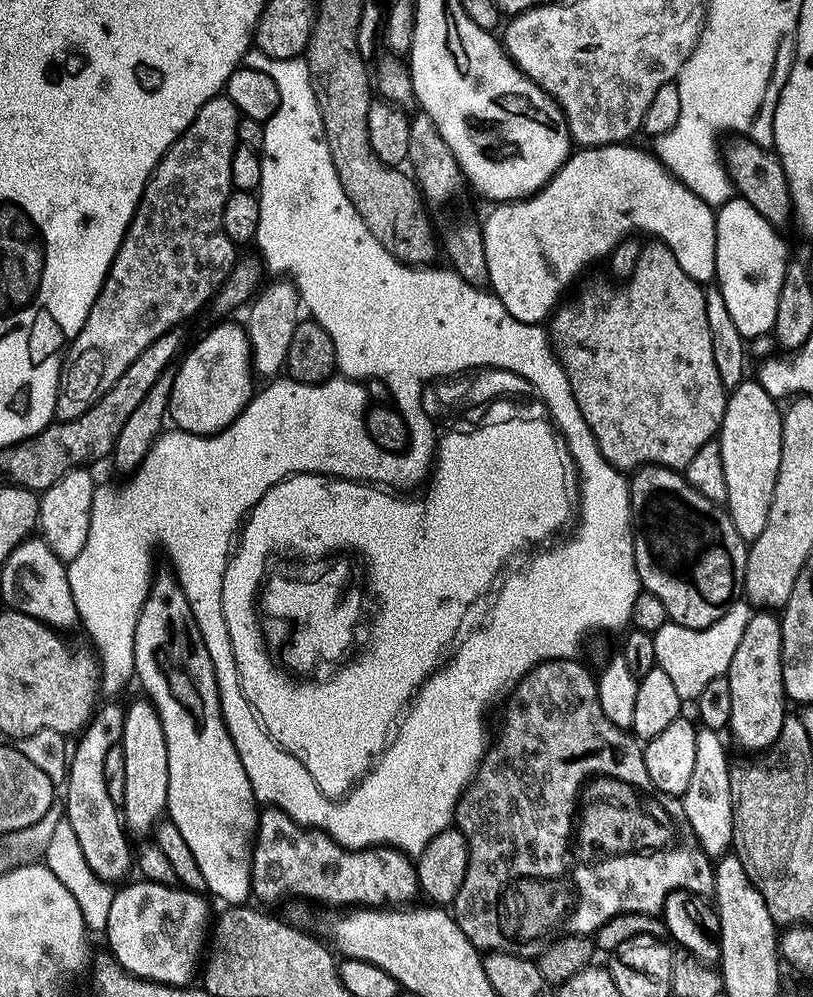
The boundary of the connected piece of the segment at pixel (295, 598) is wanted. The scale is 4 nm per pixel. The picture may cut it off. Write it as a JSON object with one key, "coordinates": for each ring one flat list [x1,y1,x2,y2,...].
{"coordinates":[[272,574,268,576,270,587,267,590,265,602,262,607,270,618,276,618,287,622,289,625,296,624,296,629,288,632,288,642,282,653,283,661,298,674,308,674,312,667,320,659,330,662,340,662,340,653,350,652,354,644,355,626,360,623,356,611,362,607,354,598,340,600,340,588,332,576,317,575,315,578,301,578,296,576,284,576,285,574]]}

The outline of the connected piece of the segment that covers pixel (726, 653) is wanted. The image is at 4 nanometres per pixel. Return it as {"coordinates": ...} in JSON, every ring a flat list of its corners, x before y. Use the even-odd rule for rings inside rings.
{"coordinates":[[733,602,726,614,718,618,718,622,705,628,687,628,667,622,654,633,656,667,666,670,666,675,670,677,670,682,674,682,674,690,678,690,681,701,696,702,711,681,727,673,730,658,734,658,734,650,738,650,738,642,742,642,742,634,746,630,746,622,753,614,753,609,747,603,740,603]]}

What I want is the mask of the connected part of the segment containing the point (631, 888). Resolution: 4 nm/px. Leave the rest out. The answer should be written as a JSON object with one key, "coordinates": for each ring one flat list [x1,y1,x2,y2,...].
{"coordinates":[[579,659,570,660,546,660,543,664,535,664,529,672,516,683,515,688,508,693,503,701,504,713,500,716,500,733,495,733,494,743,484,753,479,769,472,781,468,785,465,793,461,796,460,801,456,804,456,815,454,817,455,827,468,839,468,866,466,868,466,878,454,901,454,915,456,925,462,930,462,934,466,934,466,938,470,938,472,945,481,953,491,954,494,952,507,952,510,956,526,956,529,958,538,958,544,953,545,946,552,943,553,940,561,936,592,936,599,928,606,923,608,919,614,918,615,915,622,915,623,912,646,912,659,913,664,907,666,898,671,892,677,892,679,888,687,892,693,892,699,896,707,897,709,893,715,889,716,873,714,871,713,861,707,856,700,844,696,841,694,830,688,824,688,819,684,813,683,803,677,797,666,794,662,790,658,790,654,786,654,782,650,782,650,774,646,774,646,762,644,761,644,749,641,741,635,735,629,734,625,729,614,726,614,722,610,722,610,718,606,718,606,714,602,714,602,706,598,698,598,690,596,689,597,677,592,676,586,669,580,665]]}

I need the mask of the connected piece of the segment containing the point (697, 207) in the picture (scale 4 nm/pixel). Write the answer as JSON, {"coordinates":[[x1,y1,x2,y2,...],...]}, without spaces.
{"coordinates":[[624,142,619,144,601,144,598,148,581,147,579,150,573,151,571,155,569,155,568,161,563,164,548,180,548,183,545,184,543,188,539,188,533,196,526,196,522,200,510,200,497,203,495,207,493,207,496,209,494,209,485,220,482,220,486,266,488,267,487,283,490,285,491,291,502,302,502,306,506,306,506,310,511,316,518,318,518,322,540,324,541,322,547,321,553,309,561,303,562,297,565,295,563,292,575,282,576,275,578,275,587,264,592,264,595,260,603,261,616,249,616,245,619,244,620,241,629,239,629,237,635,233,632,232,635,228,641,228,641,230,648,235,648,238,666,245,674,254,674,258,678,258,678,266,682,266,682,270,686,270,686,274,690,274,690,278,694,278,701,282,708,282,715,277,716,213,713,205,707,204,702,198,698,198,698,194,694,194,684,183,676,179,651,151,648,151,648,153,643,152,640,148,628,147,632,146]]}

